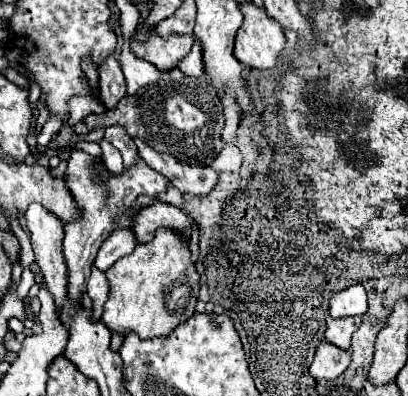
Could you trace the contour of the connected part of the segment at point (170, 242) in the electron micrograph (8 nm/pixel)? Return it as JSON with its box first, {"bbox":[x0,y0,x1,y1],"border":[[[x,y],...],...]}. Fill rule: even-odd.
{"bbox":[102,229,200,339],"border":[[[158,229],[150,243],[136,245],[130,255],[120,257],[106,271],[106,277],[110,281],[110,295],[104,305],[102,321],[116,333],[126,335],[134,331],[142,339],[168,337],[168,331],[178,325],[178,311],[194,313],[200,275],[194,267],[188,243],[172,229]]]}

